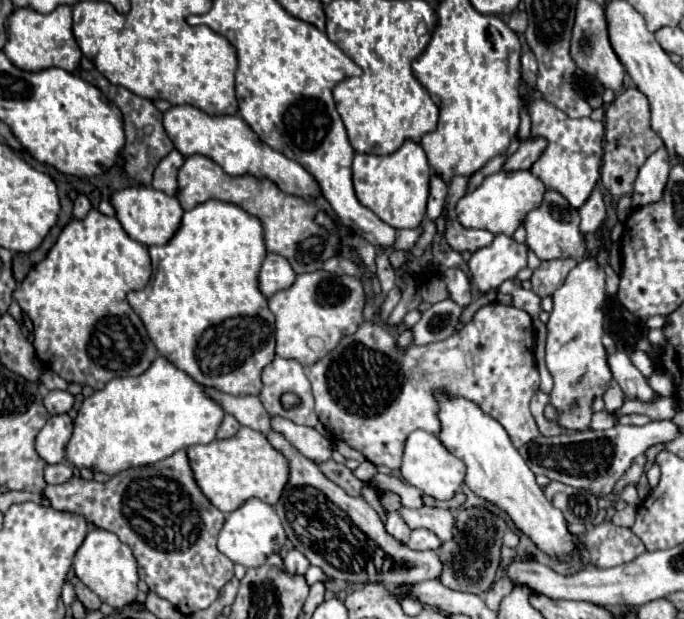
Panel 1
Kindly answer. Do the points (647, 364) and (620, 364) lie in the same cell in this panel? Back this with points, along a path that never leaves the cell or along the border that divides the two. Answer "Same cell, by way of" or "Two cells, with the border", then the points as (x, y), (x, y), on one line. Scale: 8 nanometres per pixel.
Two cells, with the border (629, 352), (632, 364), (647, 379)

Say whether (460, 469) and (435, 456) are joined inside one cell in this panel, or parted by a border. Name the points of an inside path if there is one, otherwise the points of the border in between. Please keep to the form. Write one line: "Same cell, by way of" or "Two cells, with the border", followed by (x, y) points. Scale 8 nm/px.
Same cell, by way of (448, 459)

